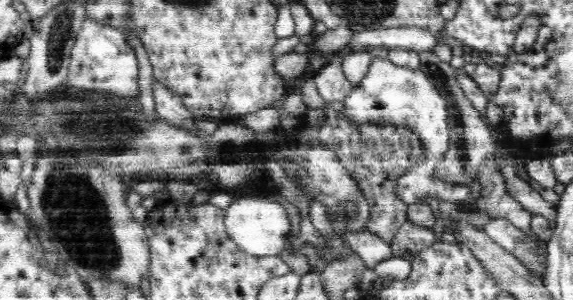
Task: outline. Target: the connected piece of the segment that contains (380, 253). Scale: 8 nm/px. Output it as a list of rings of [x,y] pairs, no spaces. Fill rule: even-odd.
[[[368,228],[348,234],[347,244],[364,262],[366,268],[373,268],[377,263],[393,256],[392,246]]]

